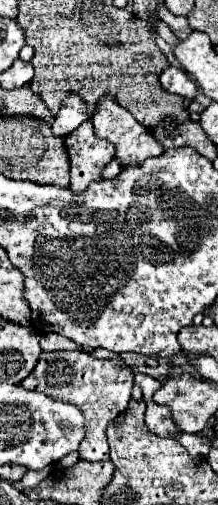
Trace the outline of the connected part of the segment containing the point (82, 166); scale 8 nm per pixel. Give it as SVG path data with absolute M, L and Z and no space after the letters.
M84 121L76 131L64 137L70 157L70 191L82 193L90 183L102 181L102 169L114 159L114 145L94 137L92 123Z

